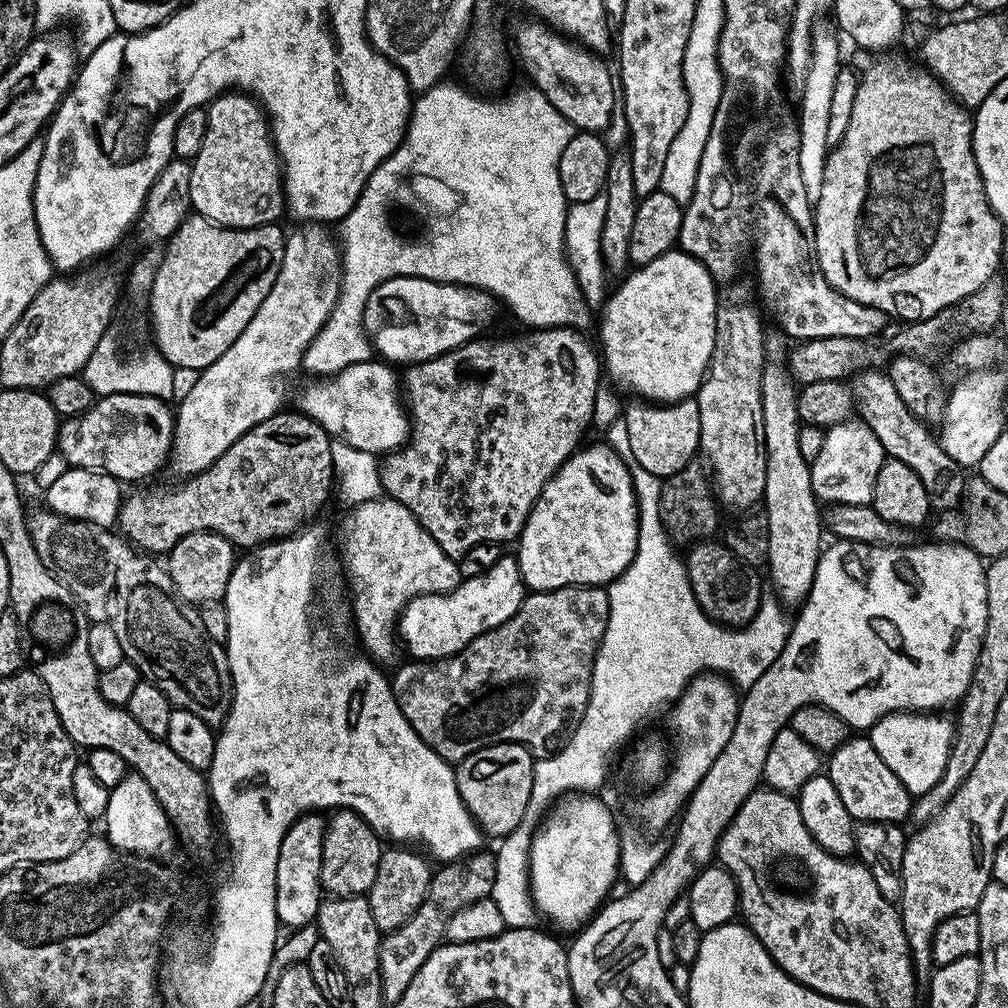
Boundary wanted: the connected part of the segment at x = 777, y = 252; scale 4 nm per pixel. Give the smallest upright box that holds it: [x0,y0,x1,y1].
[678,171,817,282]

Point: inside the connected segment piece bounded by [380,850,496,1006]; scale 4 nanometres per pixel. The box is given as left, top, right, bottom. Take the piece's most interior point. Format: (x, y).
(456, 884)

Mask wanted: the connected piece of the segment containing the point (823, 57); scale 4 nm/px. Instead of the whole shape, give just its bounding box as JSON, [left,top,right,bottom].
[798,23,842,202]

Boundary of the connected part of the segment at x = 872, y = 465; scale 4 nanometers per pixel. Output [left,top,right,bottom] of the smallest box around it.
[810,419,886,505]

